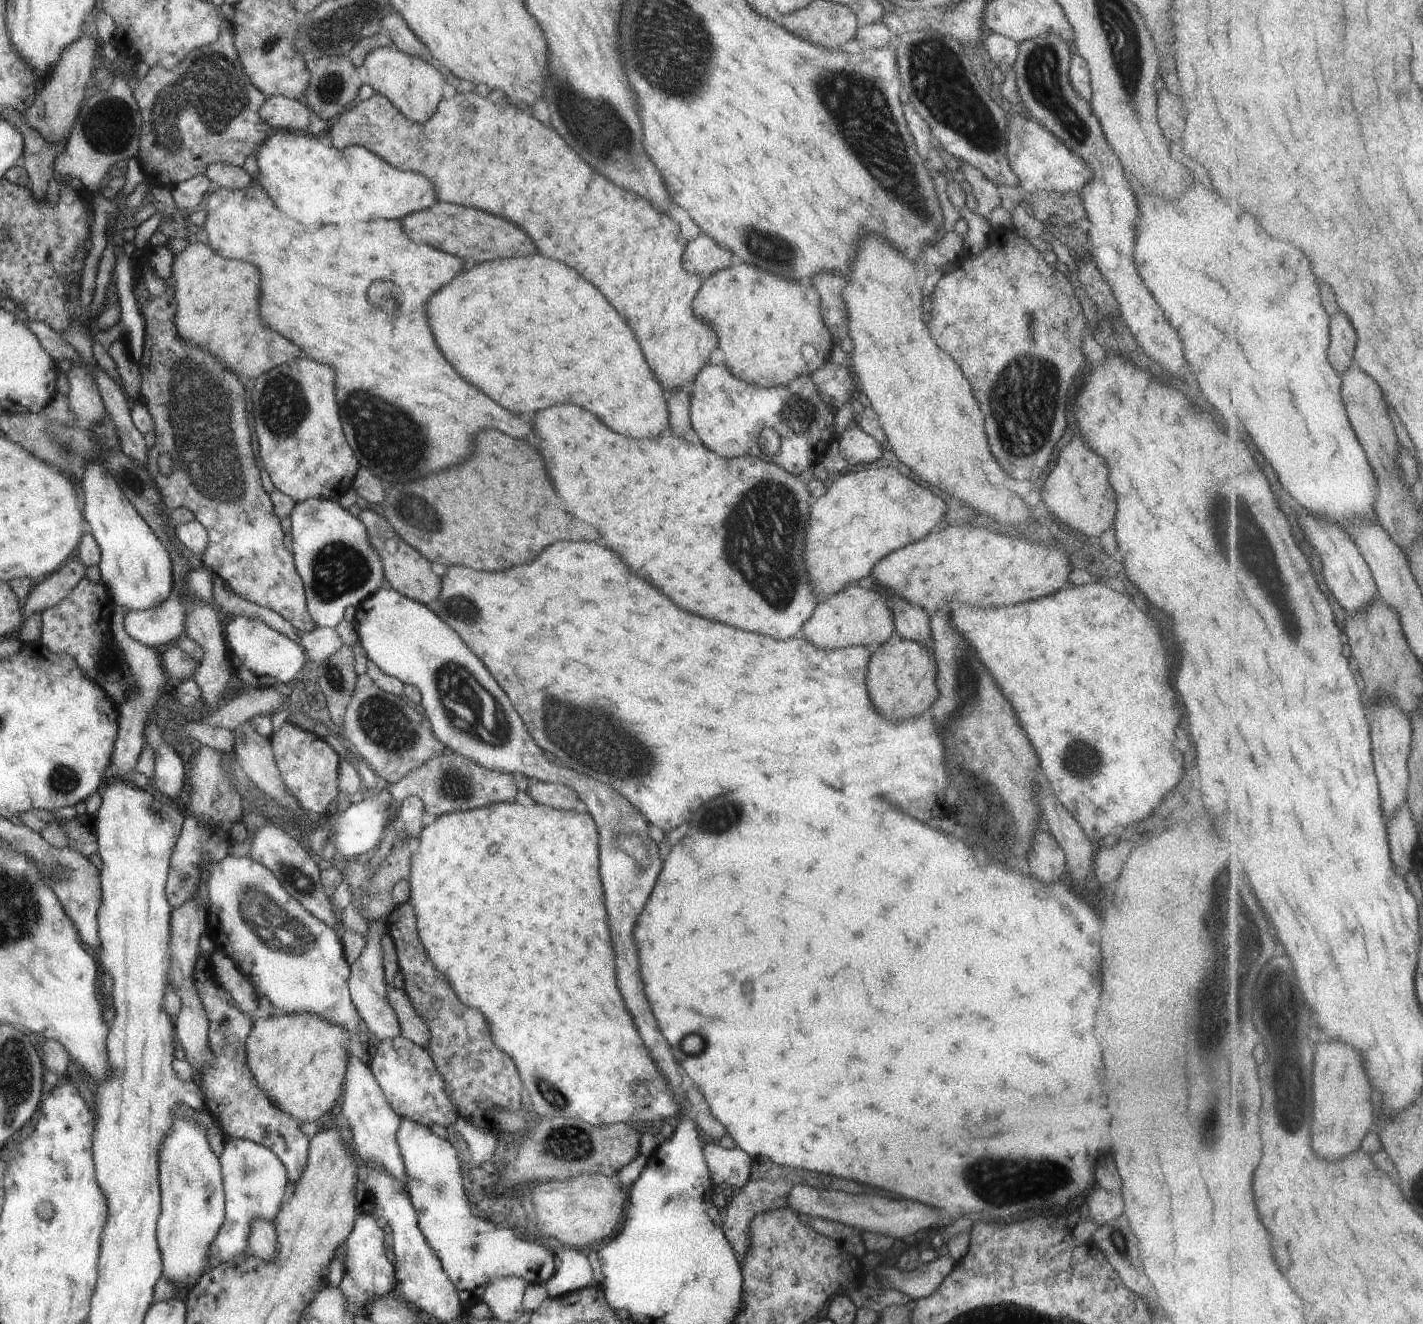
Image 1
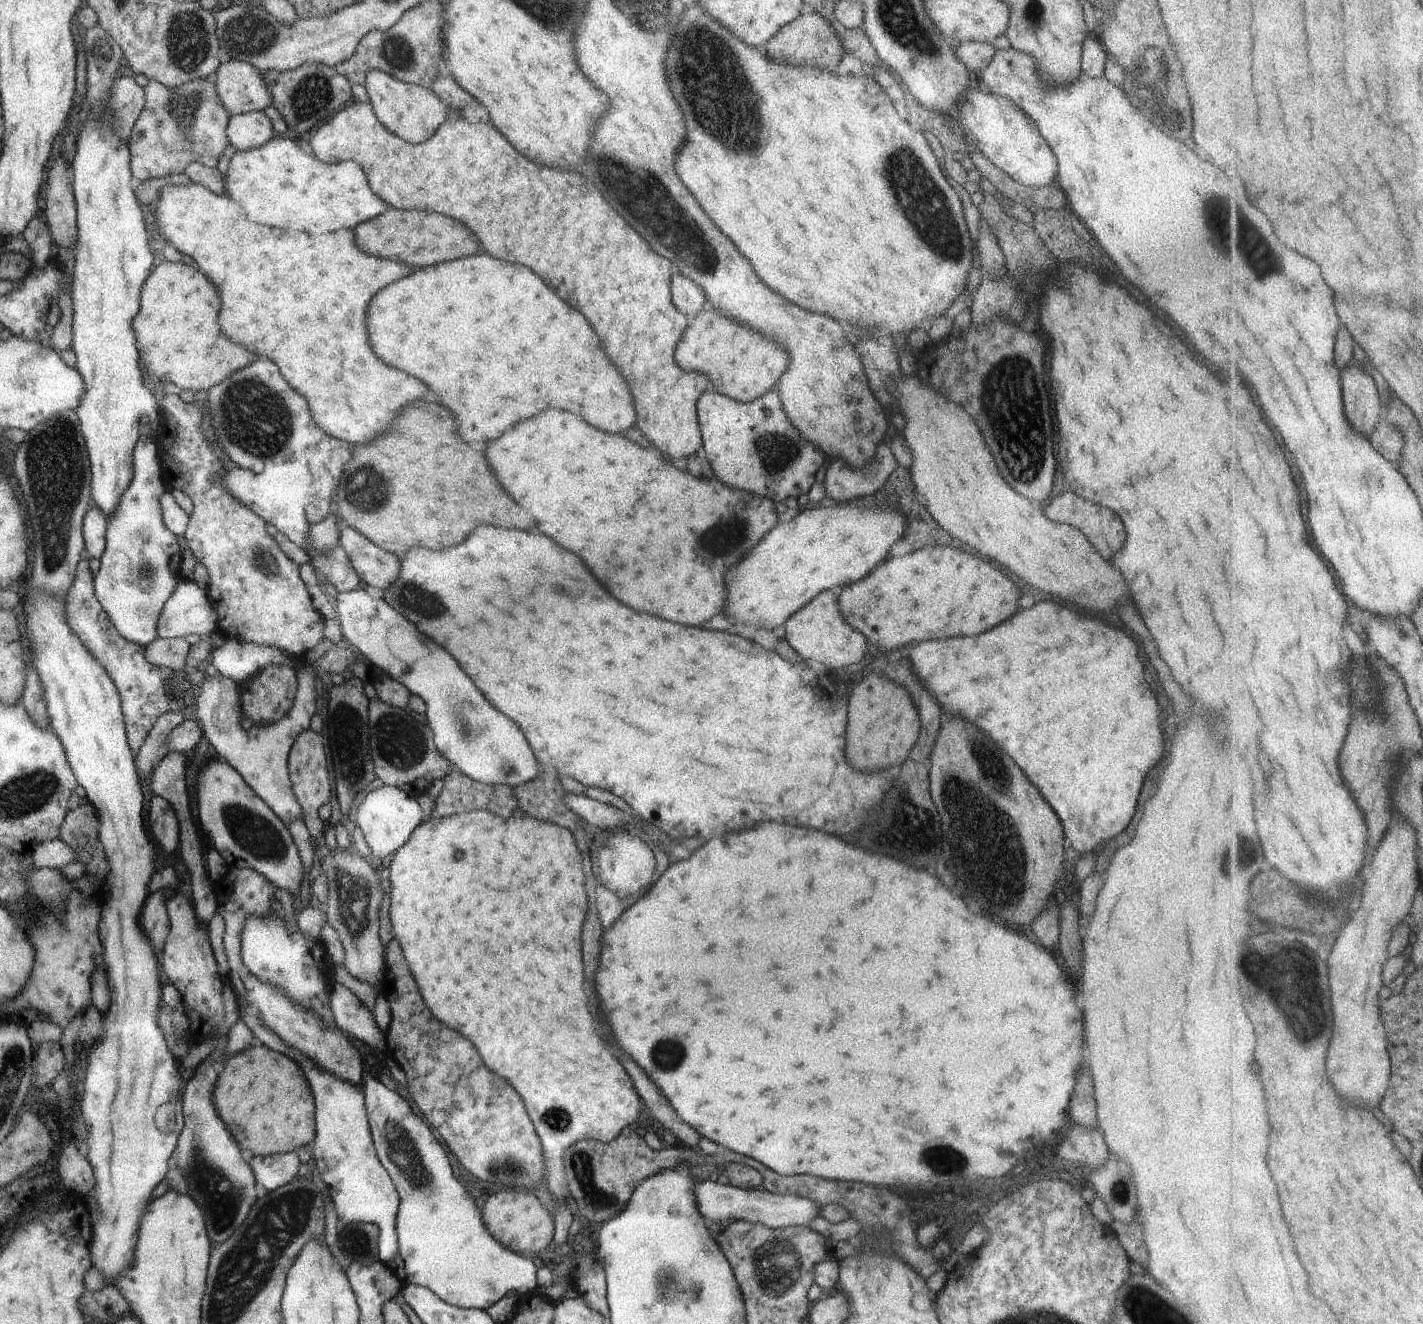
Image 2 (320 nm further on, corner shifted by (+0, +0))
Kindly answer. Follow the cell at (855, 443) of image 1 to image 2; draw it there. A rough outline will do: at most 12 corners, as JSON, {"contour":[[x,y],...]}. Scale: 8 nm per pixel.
{"contour":[[884,444],[862,471],[825,465],[825,499],[848,503],[879,495],[898,464]]}

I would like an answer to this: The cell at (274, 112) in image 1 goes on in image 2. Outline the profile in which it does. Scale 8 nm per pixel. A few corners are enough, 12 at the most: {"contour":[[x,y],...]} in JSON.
{"contour":[[264,111],[229,118],[236,152],[264,146],[276,132]]}

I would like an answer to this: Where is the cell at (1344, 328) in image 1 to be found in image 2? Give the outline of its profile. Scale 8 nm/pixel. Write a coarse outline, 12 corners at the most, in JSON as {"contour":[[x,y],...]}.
{"contour":[[1360,366],[1346,370],[1348,418],[1371,440],[1382,420],[1378,384]]}

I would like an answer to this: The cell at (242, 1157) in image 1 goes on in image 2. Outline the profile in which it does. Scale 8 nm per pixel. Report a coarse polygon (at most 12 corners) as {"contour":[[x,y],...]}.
{"contour":[[297,1152],[256,1155],[254,1178],[266,1190],[292,1182]]}

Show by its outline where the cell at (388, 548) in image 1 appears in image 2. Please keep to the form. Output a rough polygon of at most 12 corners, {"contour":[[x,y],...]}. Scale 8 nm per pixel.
{"contour":[[338,522],[339,542],[370,586],[389,588],[400,556]]}

